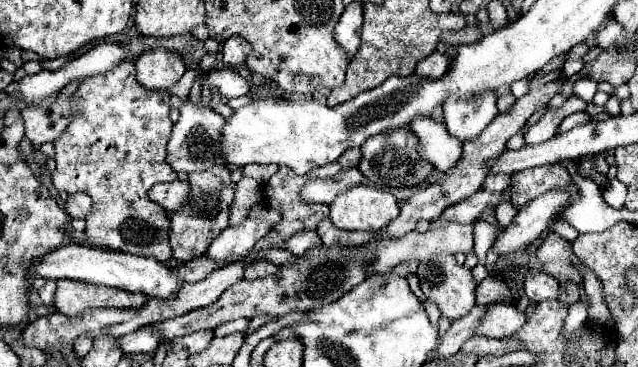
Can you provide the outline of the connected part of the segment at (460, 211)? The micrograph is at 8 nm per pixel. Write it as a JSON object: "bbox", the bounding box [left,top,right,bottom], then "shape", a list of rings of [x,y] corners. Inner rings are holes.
{"bbox":[431,192,503,228],"shape":[[[477,192],[475,196],[469,196],[465,200],[461,200],[457,206],[449,206],[447,210],[441,212],[441,218],[435,218],[431,222],[431,228],[435,228],[437,224],[447,224],[447,222],[475,222],[479,218],[479,214],[487,208],[487,206],[497,206],[503,200],[503,192]]]}

